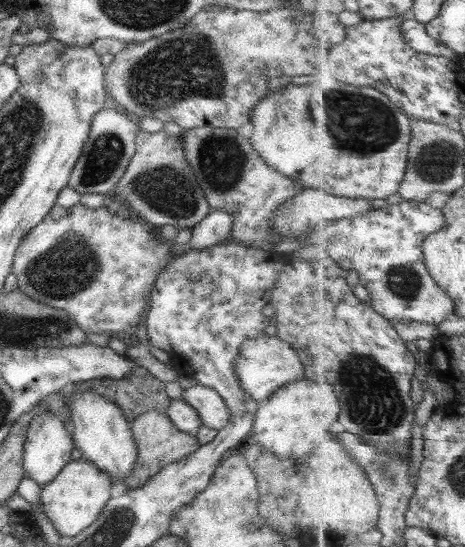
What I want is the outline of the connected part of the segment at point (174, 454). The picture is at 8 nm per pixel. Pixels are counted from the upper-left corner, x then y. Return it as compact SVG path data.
M154 410L143 412L134 417L134 420L129 423L129 429L137 448L137 457L130 476L120 480L126 488L133 489L141 487L164 464L182 460L199 447L196 437L185 432L180 432L177 428L174 428L171 420L164 412L160 413Z

